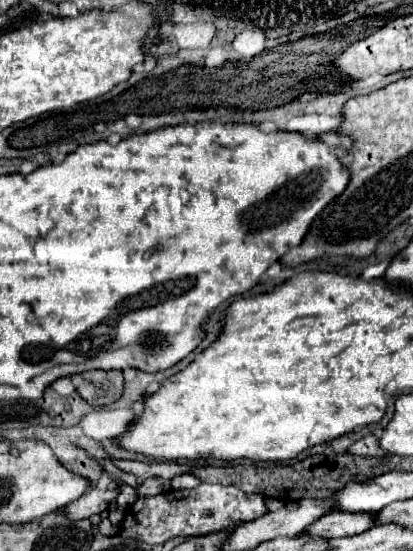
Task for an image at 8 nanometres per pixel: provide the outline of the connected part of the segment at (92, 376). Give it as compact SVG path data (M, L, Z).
M92 370L70 376L78 394L92 406L112 404L122 396L122 372L120 370Z

